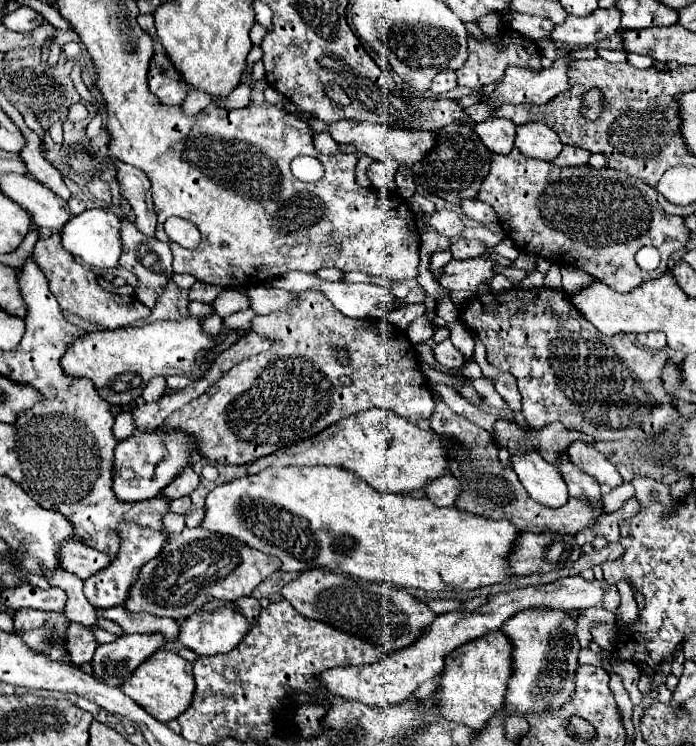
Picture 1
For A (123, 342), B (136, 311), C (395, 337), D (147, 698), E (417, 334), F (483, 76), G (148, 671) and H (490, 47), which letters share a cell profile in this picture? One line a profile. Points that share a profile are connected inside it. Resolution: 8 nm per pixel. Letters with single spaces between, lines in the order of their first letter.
A
B
C
D G
E
F H

